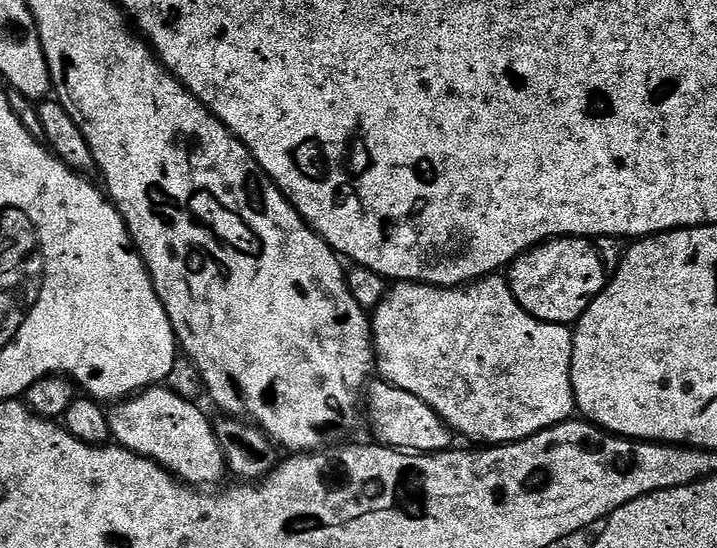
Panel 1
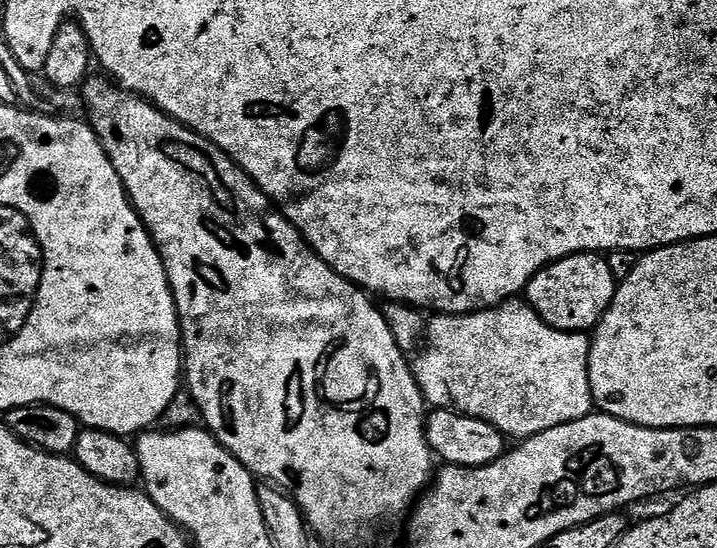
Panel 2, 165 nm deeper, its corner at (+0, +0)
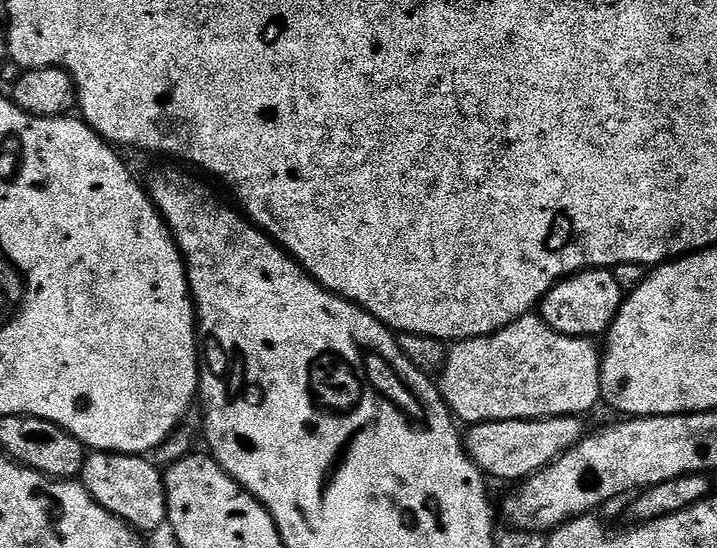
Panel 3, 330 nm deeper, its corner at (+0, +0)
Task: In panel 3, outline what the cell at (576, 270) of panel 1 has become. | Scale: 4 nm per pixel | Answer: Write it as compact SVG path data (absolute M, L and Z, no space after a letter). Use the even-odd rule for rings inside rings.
M590 268L587 272L578 272L553 286L540 301L538 312L551 328L567 336L603 337L614 322L625 295L618 282L614 282L611 270Z

